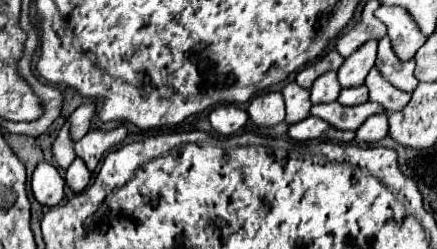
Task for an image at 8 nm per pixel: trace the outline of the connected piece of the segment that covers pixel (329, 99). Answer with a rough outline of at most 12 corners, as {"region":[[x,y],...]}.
{"region":[[337,73],[321,75],[311,87],[311,103],[339,97]]}

